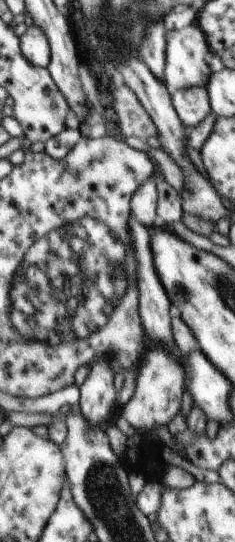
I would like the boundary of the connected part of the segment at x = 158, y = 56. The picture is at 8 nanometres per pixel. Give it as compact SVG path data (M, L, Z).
M151 20L145 28L145 36L139 49L139 57L148 69L162 82L165 81L165 49L167 31L160 22Z

